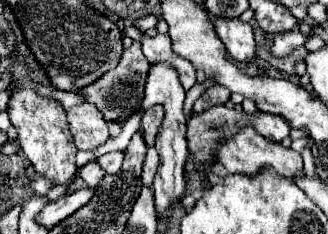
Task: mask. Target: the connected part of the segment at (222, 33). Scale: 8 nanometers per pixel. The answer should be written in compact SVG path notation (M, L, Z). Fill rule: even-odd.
M215 20L213 22L217 36L225 44L227 52L239 62L251 62L255 56L255 40L253 30L247 22L235 20Z

